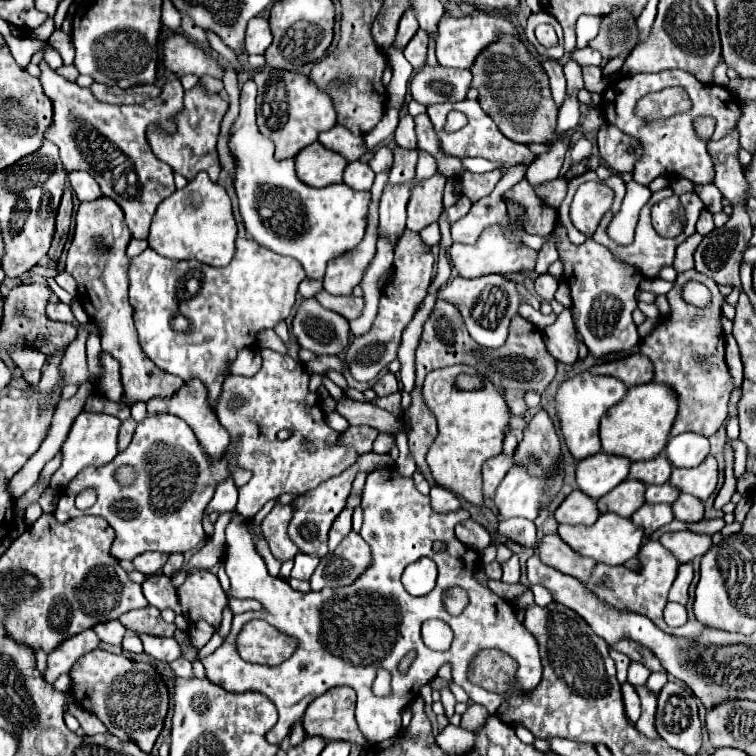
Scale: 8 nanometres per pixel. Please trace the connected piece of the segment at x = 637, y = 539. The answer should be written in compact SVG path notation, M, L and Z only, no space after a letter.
M611 512L601 514L593 526L559 524L559 536L565 544L569 544L581 556L593 558L597 564L607 564L607 566L619 566L635 558L643 544L643 532L629 518L621 518Z

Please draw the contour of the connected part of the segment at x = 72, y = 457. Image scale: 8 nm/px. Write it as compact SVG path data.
M81 412L73 426L71 432L61 448L63 452L63 462L61 468L51 476L51 488L53 490L61 490L65 488L65 484L69 484L69 480L73 480L83 468L87 466L103 466L107 462L111 462L117 456L117 434L119 434L119 426L121 420L109 414L95 414L95 412Z

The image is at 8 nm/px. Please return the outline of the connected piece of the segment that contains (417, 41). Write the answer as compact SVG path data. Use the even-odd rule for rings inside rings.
M417 30L417 34L405 46L403 54L413 64L413 68L423 68L425 62L427 62L427 32Z

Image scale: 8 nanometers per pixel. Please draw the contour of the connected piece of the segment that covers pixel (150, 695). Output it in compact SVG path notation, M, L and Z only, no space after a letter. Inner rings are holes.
M95 648L89 654L81 656L77 664L73 664L69 678L71 678L71 696L75 704L95 714L105 724L109 734L121 740L133 738L133 742L143 752L151 752L163 728L169 704L165 682L151 664L135 662L129 660L125 654Z

